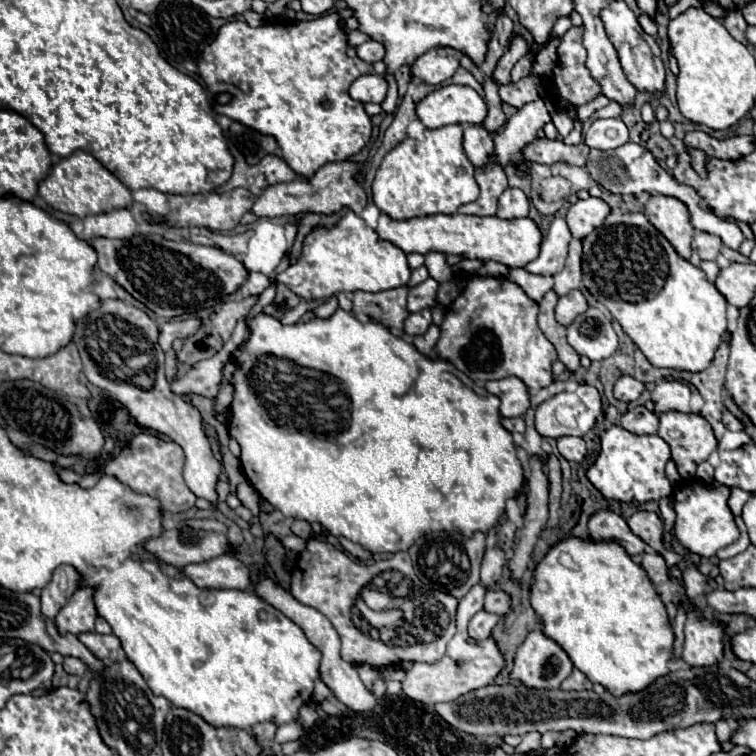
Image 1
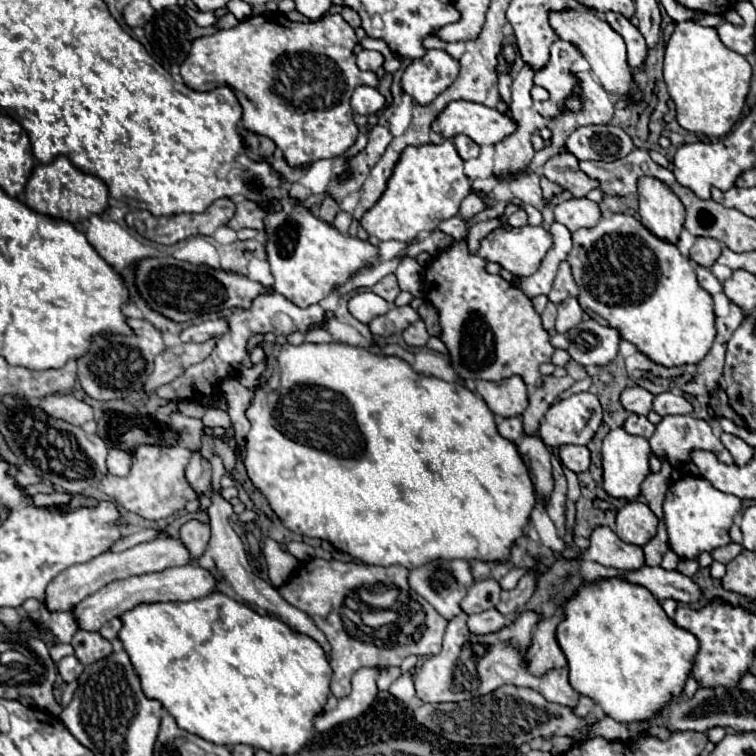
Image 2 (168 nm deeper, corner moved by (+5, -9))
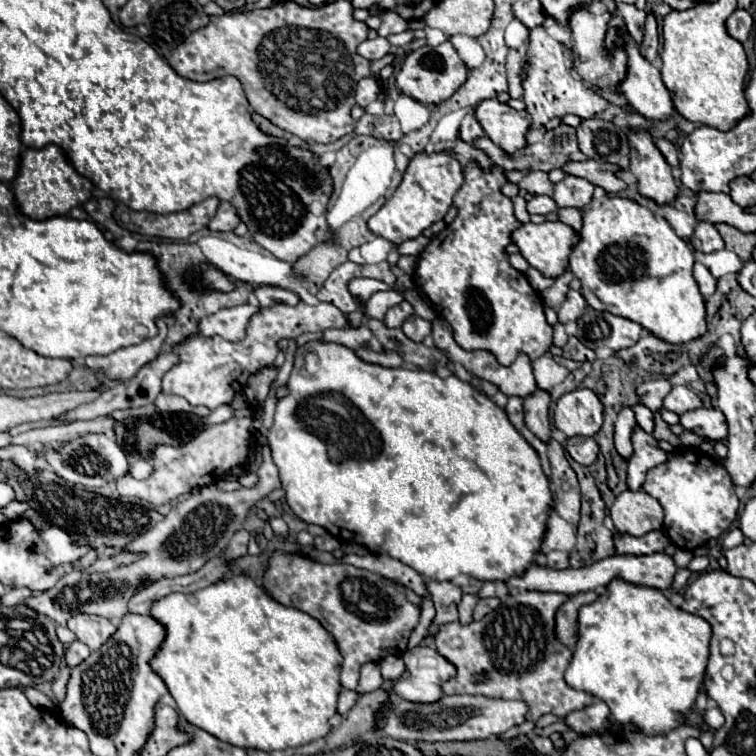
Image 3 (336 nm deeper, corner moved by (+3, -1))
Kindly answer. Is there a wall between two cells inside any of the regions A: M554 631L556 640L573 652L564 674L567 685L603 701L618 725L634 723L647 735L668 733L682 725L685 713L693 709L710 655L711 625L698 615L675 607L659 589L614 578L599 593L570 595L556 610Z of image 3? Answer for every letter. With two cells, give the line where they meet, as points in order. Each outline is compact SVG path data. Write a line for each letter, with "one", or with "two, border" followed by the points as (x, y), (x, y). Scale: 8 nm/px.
A: two, border (599, 593), (594, 600), (583, 604), (577, 611), (577, 636), (573, 650)

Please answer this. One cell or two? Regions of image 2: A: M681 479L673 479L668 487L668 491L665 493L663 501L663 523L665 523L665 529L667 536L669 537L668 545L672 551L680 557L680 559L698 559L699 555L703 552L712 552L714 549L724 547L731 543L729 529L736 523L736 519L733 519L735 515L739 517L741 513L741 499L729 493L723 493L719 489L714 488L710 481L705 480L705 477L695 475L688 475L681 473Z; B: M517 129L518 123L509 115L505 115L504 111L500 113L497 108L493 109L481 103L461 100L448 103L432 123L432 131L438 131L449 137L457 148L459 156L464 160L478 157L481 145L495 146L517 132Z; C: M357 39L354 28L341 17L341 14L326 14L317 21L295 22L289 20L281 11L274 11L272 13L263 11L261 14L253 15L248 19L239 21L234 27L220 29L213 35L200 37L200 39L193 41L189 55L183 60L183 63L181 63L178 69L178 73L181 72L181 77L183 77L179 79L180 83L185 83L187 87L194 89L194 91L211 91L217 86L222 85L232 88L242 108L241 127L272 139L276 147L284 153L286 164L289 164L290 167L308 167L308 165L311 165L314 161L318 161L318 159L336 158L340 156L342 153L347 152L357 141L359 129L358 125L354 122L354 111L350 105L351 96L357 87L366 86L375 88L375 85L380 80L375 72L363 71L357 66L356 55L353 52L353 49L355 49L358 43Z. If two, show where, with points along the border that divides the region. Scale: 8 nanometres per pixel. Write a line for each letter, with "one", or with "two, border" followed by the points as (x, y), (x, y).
A: one
B: two, border (451, 139), (456, 134), (462, 133), (469, 136), (479, 146)
C: one

